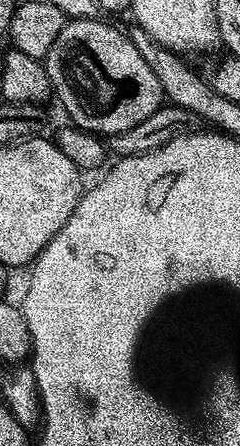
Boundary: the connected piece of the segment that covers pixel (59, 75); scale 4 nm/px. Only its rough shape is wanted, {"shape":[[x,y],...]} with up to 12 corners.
{"shape":[[64,21],[45,65],[68,119],[96,136],[164,97],[130,37]]}

